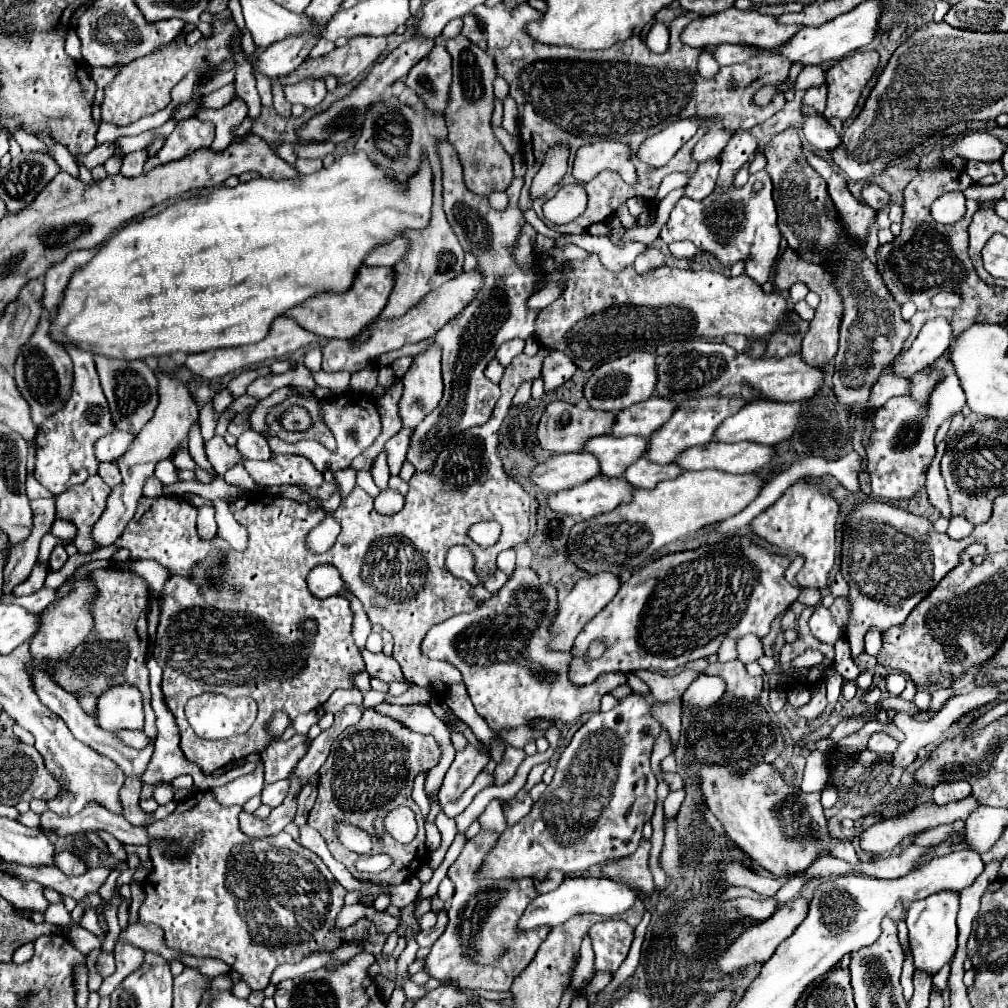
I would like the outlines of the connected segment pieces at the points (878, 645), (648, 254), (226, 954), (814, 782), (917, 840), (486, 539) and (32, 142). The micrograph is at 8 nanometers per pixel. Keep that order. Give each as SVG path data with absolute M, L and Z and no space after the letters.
M870 629L865 635L865 652L868 655L878 655L882 648L882 633L878 629Z
M646 247L644 253L640 253L634 261L634 269L638 273L646 273L648 269L658 269L660 265L664 265L664 253L656 247Z
M196 791L186 801L180 801L174 813L148 827L152 839L170 837L192 845L192 849L188 857L170 861L160 855L156 843L152 845L150 857L154 869L146 879L146 899L138 917L142 925L160 927L170 949L194 957L220 959L232 971L240 973L250 989L264 991L276 965L300 963L312 953L332 953L344 943L342 929L336 929L336 915L344 907L346 889L340 883L336 885L336 879L316 853L298 845L288 833L282 831L264 839L246 837L238 827L240 811L242 809L218 805L212 791Z
M816 749L808 751L806 769L804 769L804 777L802 777L800 787L806 793L822 791L826 787L826 779L828 779L828 757Z
M956 823L956 825L952 825L952 827L934 827L934 829L926 831L926 833L916 835L912 843L918 845L918 847L934 847L934 845L938 845L942 839L946 839L946 835L952 835L952 833L964 835L964 823Z
M482 521L468 529L468 537L480 547L492 547L500 539L500 525L496 521Z
M18 127L18 129L14 131L14 139L16 139L16 143L22 147L22 151L46 151L46 153L50 153L50 151L46 149L46 145L44 145L38 137L34 137L30 131L26 131L24 127Z

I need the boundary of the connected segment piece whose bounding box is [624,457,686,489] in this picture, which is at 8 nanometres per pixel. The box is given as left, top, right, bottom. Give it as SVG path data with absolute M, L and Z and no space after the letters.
M646 457L638 459L636 463L632 463L626 471L626 479L636 487L636 489L654 489L656 483L664 481L664 479L676 479L678 475L686 473L680 465L670 463L670 465L658 465L658 463L650 463Z

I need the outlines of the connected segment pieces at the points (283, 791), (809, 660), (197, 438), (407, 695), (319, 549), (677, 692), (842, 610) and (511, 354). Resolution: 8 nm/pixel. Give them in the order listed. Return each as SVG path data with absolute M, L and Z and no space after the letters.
M278 781L278 783L272 783L272 785L264 785L262 789L262 803L268 805L268 807L278 807L288 795L288 781Z
M806 651L806 653L798 655L798 657L792 661L792 665L797 668L810 669L816 667L816 665L822 663L822 661L824 661L824 655L822 655L820 651Z
M194 427L190 431L190 439L188 439L188 451L194 459L194 463L202 469L212 469L208 459L206 459L206 453L204 453L204 441L202 441L202 435L200 435L200 427Z
M412 684L408 691L398 697L386 693L385 701L400 706L424 705L429 703L434 696L430 691L432 690L429 688Z
M326 512L326 519L324 519L316 529L310 531L310 535L308 535L308 539L306 539L306 547L312 549L314 553L324 553L324 551L328 551L334 543L330 543L330 545L322 545L322 543L326 543L326 541L336 541L338 533L340 533L340 523Z
M632 671L636 677L640 677L644 683L648 683L652 697L656 701L674 701L680 699L684 695L684 691L688 689L688 685L696 679L696 671L680 671L676 675L662 675L656 671Z
M838 597L832 605L832 617L840 623L840 627L844 629L846 627L846 615L848 615L848 609L850 609L850 601L846 597Z
M522 339L506 341L506 343L502 343L502 347L496 351L496 359L498 359L500 365L506 367L506 365L510 365L510 361L512 361L516 355L522 353L522 349L524 349L524 341L522 341Z

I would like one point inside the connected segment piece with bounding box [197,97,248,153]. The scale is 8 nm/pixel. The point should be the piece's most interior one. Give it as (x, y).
(231, 115)

